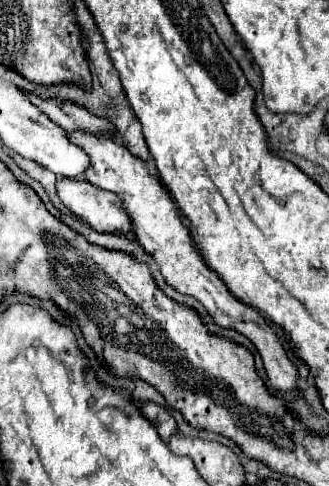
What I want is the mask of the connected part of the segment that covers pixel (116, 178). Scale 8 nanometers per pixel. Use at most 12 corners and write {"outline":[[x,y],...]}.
{"outline":[[67,132],[83,178],[115,192],[165,280],[257,346],[301,394],[279,336],[207,266],[161,180],[111,138]]}

